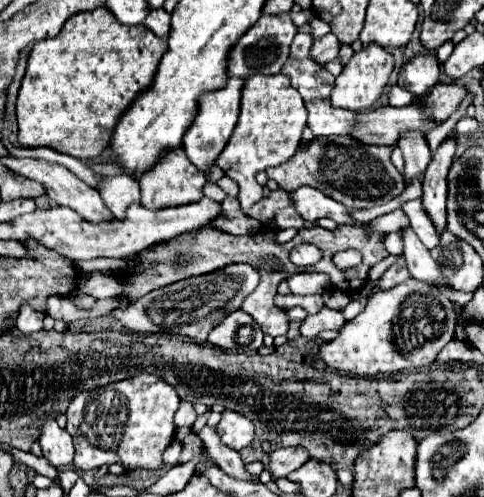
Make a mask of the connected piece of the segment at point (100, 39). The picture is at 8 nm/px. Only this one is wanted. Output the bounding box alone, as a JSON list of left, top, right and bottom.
[17,7,167,159]

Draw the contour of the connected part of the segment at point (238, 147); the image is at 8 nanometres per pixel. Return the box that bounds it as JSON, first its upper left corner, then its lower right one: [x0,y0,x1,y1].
[217,73,307,211]

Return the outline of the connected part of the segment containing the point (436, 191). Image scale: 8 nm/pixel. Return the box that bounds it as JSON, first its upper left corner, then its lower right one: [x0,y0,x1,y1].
[421,139,455,235]

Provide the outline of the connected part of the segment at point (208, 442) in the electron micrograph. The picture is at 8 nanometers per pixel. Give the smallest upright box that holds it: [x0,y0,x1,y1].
[197,427,259,481]

